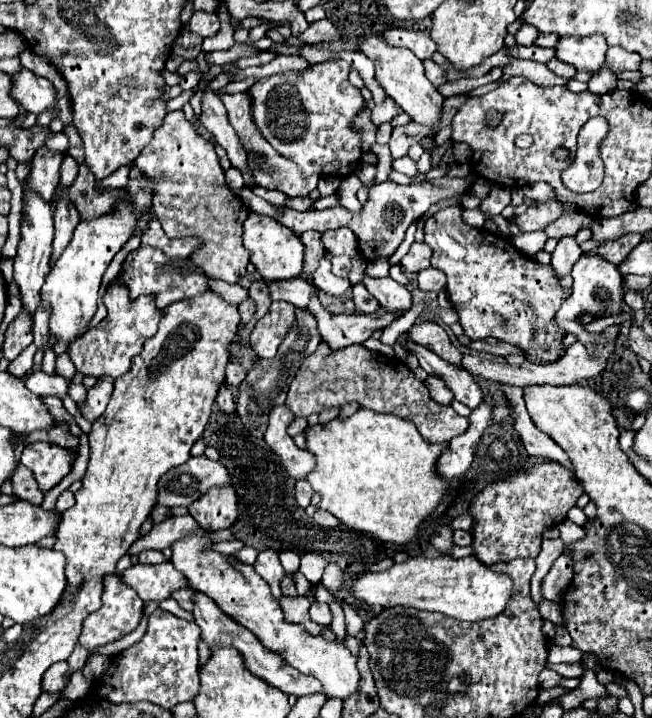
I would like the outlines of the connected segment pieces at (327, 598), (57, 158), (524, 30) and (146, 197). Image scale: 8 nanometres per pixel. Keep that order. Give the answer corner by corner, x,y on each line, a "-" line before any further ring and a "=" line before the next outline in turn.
321,582
314,584
316,587
316,600
318,602
330,604
331,602
336,602
341,604
341,600
339,600
335,595
331,594
=
42,146
32,160
32,172
26,180
26,186
36,190
44,200
52,200
52,194
60,182
60,164
66,152
54,152
=
522,24
520,30
514,34
516,42
524,44
524,46
532,46
534,40
536,40
536,36
538,36
538,30
534,30
534,26
530,26
530,24
=
140,176
138,180
130,178
126,186
118,188
118,202
112,212
102,214
94,220
80,220
80,224
76,226
70,244
56,260
54,268
50,270
40,290
42,300
48,300
52,304
50,332
56,336
56,340
72,342
74,338
86,332
86,326
96,312
96,300
102,276
112,258
116,256
116,252
120,252
134,234
134,226
140,214
146,214
152,208
154,186
156,186
154,180
150,180
148,176

